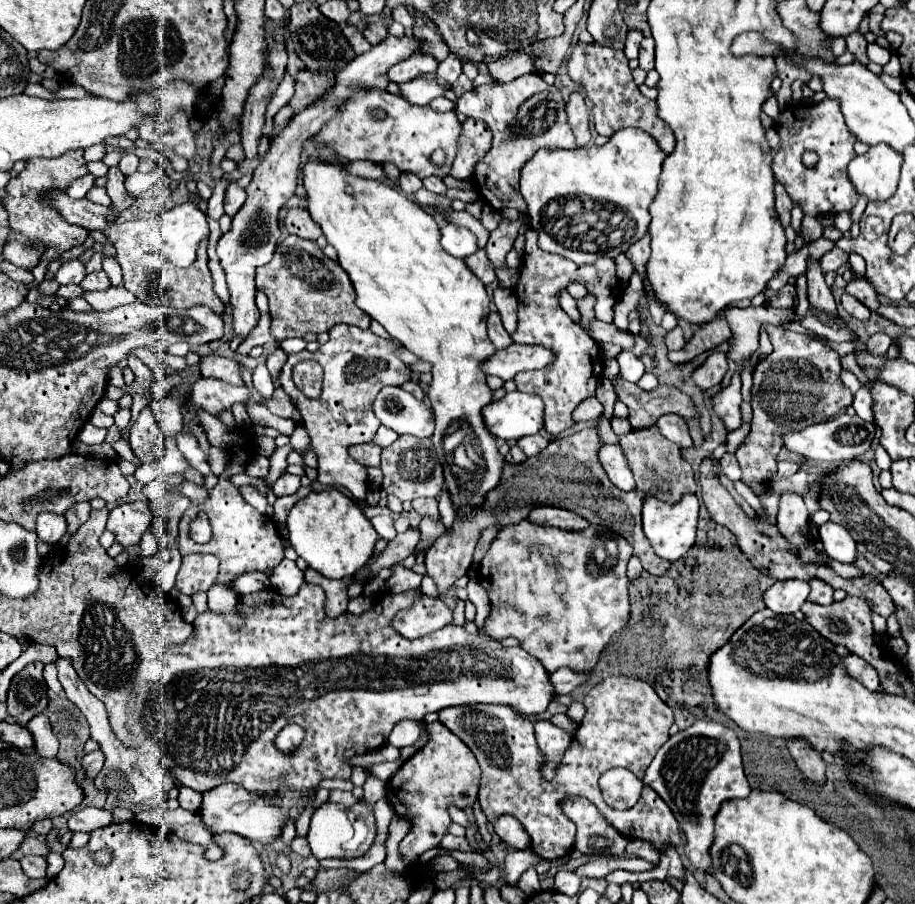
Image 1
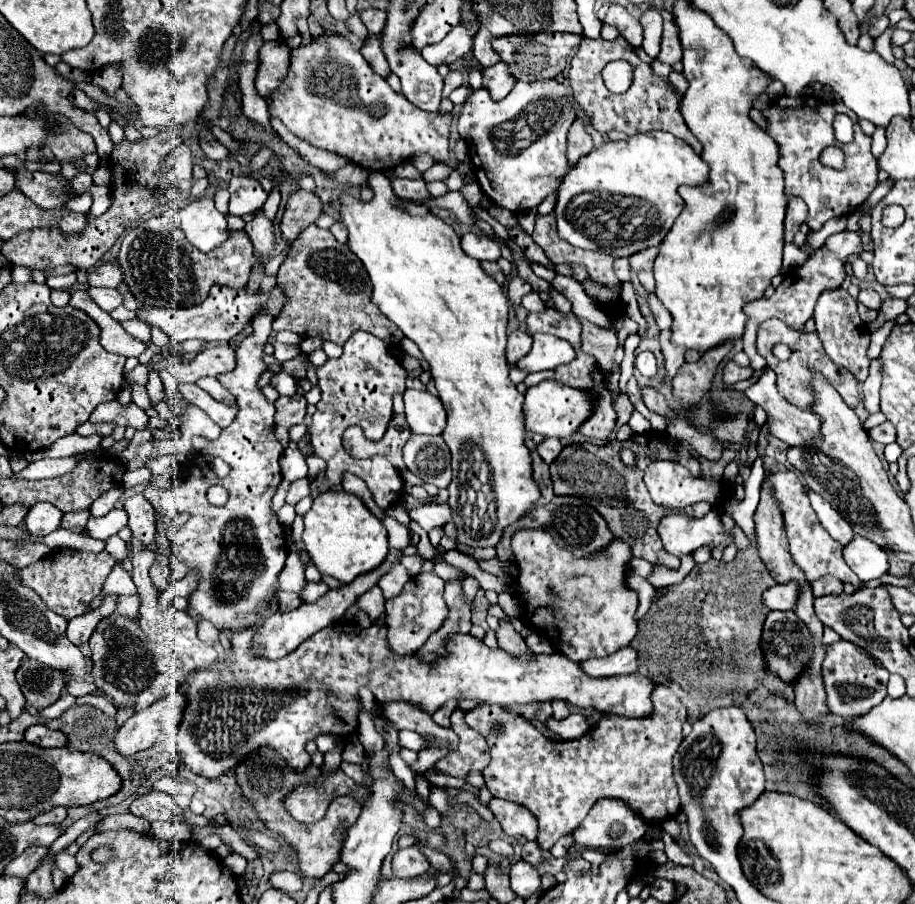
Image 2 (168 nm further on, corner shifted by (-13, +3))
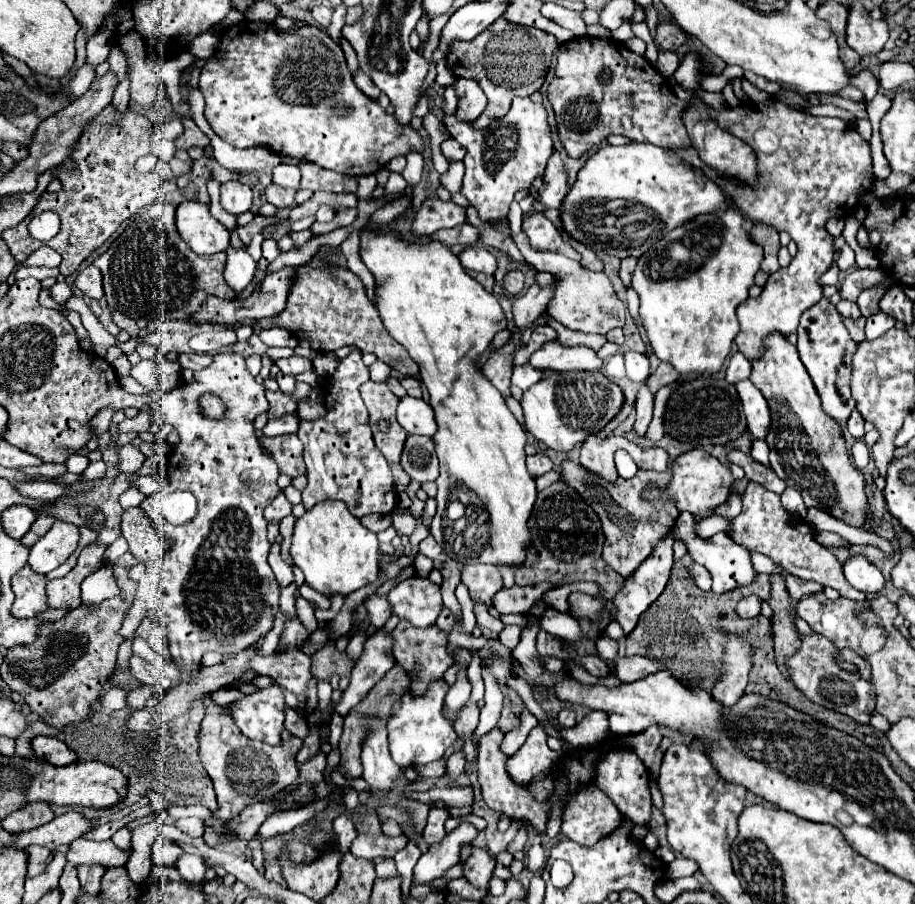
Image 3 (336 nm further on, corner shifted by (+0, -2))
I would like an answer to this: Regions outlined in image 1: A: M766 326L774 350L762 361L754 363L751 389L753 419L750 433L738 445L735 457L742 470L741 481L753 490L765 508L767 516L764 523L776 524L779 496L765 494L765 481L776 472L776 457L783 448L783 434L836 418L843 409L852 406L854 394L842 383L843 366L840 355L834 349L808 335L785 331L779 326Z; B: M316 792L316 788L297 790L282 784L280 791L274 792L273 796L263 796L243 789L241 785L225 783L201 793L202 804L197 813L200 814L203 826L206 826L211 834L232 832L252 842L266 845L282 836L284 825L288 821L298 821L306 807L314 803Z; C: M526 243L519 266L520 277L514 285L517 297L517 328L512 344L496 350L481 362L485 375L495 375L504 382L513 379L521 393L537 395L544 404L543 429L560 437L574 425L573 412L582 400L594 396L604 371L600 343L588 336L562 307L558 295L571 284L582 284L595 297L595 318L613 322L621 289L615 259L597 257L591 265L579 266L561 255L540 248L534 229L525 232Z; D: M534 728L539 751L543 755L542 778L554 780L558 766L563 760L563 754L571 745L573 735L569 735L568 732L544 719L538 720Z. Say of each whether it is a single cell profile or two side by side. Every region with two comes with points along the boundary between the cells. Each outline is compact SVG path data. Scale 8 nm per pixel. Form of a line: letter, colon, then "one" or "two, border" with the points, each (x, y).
A: one
B: one
C: two, border (513, 342), (544, 346), (552, 353), (552, 360), (544, 367), (522, 370), (512, 378)
D: one

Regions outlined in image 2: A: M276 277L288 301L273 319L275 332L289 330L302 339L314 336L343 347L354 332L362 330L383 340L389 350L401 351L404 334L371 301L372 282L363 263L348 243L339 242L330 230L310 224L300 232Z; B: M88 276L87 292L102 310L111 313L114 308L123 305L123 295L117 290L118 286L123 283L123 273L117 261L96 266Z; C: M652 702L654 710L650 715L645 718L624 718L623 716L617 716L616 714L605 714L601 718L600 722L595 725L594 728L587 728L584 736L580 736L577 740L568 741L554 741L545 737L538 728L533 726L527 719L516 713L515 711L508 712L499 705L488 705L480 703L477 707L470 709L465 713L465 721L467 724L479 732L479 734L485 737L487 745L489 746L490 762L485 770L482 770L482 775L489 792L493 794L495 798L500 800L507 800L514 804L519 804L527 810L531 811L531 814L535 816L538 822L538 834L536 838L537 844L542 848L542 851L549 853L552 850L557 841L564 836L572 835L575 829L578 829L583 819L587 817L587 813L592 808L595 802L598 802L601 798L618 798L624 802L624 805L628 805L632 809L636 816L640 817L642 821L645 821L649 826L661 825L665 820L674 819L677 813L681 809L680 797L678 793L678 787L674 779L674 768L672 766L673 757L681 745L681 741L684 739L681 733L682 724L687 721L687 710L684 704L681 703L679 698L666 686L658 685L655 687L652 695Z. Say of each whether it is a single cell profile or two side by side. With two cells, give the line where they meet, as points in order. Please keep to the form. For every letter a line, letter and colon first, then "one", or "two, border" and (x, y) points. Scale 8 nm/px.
A: one
B: two, border (89, 287), (100, 286), (116, 289)
C: one

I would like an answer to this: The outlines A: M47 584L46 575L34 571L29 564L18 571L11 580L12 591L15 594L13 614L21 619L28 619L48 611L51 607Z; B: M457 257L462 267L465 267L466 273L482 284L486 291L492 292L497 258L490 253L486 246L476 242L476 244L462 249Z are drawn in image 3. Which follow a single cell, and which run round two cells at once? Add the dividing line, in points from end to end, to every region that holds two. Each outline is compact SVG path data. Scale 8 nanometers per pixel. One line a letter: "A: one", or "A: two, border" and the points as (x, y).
A: one
B: two, border (466, 270), (473, 269), (492, 274)

